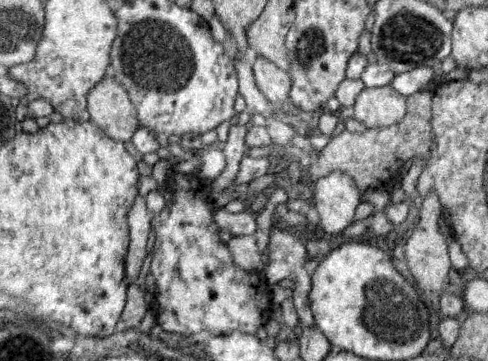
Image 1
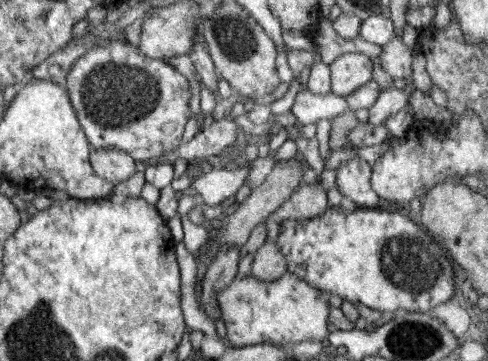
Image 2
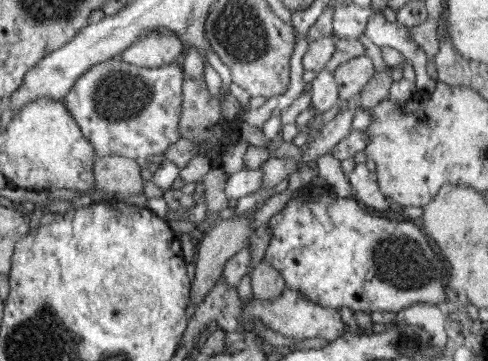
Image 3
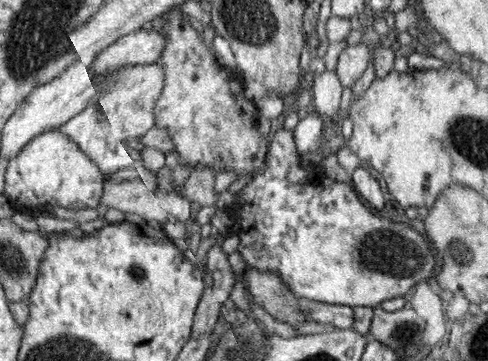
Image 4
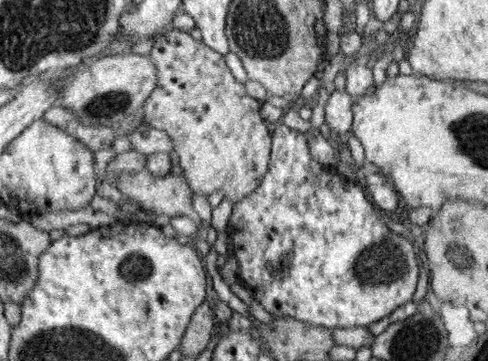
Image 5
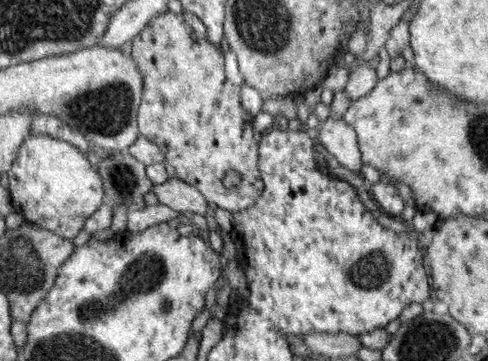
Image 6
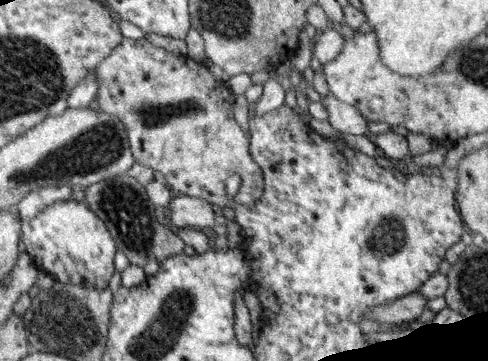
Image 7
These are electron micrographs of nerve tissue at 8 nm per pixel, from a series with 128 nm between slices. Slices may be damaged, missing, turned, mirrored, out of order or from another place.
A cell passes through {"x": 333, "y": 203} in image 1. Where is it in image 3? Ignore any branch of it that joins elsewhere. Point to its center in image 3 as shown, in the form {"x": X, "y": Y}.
{"x": 363, "y": 178}

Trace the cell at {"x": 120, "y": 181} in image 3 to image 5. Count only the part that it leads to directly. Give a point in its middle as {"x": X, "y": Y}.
{"x": 170, "y": 196}

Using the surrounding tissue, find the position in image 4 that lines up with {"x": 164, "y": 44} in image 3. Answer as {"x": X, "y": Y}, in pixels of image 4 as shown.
{"x": 164, "y": 28}

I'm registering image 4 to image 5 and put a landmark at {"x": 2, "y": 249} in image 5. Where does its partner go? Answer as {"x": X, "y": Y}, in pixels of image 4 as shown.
{"x": 17, "y": 256}

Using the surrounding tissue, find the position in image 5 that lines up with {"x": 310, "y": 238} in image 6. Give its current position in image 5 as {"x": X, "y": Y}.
{"x": 306, "y": 237}

